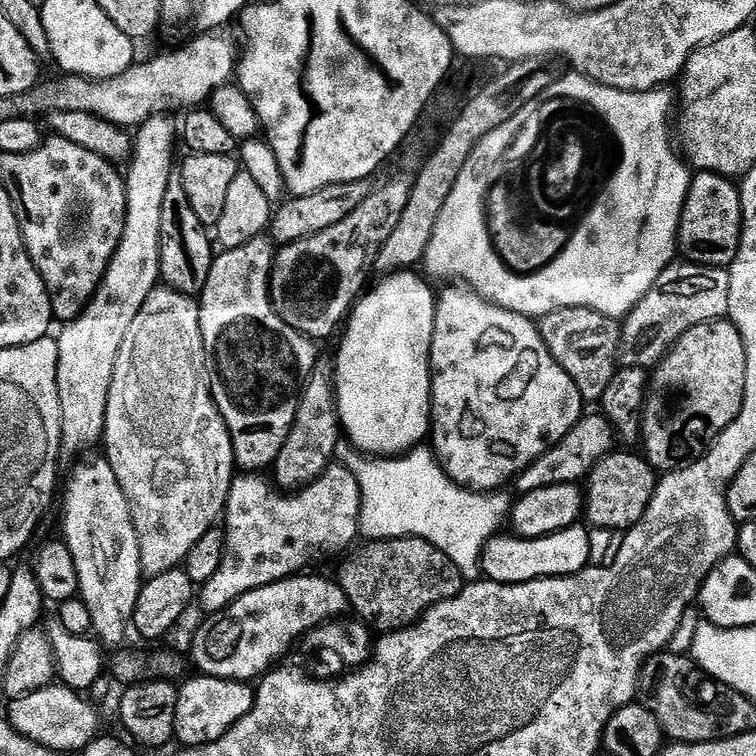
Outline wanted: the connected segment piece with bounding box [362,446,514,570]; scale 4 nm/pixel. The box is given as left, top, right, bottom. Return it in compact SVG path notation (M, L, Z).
M420 446L407 454L377 459L377 492L366 500L368 509L362 516L363 535L372 536L368 538L373 541L397 540L399 536L426 538L449 552L461 568L479 569L484 545L501 531L500 523L509 519L513 497L489 494L468 486L459 488L444 473L435 454L426 449Z

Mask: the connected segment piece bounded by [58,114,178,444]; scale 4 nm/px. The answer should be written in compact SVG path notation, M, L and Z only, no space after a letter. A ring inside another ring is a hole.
M154 115L141 124L134 136L132 169L126 172L128 193L128 214L126 226L122 232L120 245L112 255L104 279L96 287L96 293L83 305L77 320L72 320L58 336L62 349L62 372L66 377L66 432L76 444L92 444L103 437L108 422L108 405L112 399L116 380L116 363L120 360L120 351L125 351L136 319L146 306L150 294L161 283L160 267L164 264L164 207L169 207L168 187L172 184L172 147L176 144L178 128L171 124L167 115Z

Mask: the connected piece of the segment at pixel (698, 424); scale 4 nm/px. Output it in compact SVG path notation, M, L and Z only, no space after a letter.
M731 319L707 320L706 323L694 326L689 332L682 334L679 342L668 349L664 359L659 361L655 368L656 373L653 371L650 376L648 398L644 402L644 414L642 417L642 445L644 444L644 449L642 449L642 452L653 468L667 474L675 472L678 468L683 468L685 464L691 461L700 459L715 444L717 438L724 433L726 426L730 426L730 422L734 422L736 415L744 409L744 391L748 385L748 354L742 334L737 330Z

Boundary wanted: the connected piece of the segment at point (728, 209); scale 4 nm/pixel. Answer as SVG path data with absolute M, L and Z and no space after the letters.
M697 171L688 189L688 199L684 202L684 215L680 221L679 247L687 259L694 264L708 264L711 268L731 266L736 260L740 248L740 239L744 233L744 203L740 200L739 187L729 177L718 172Z

